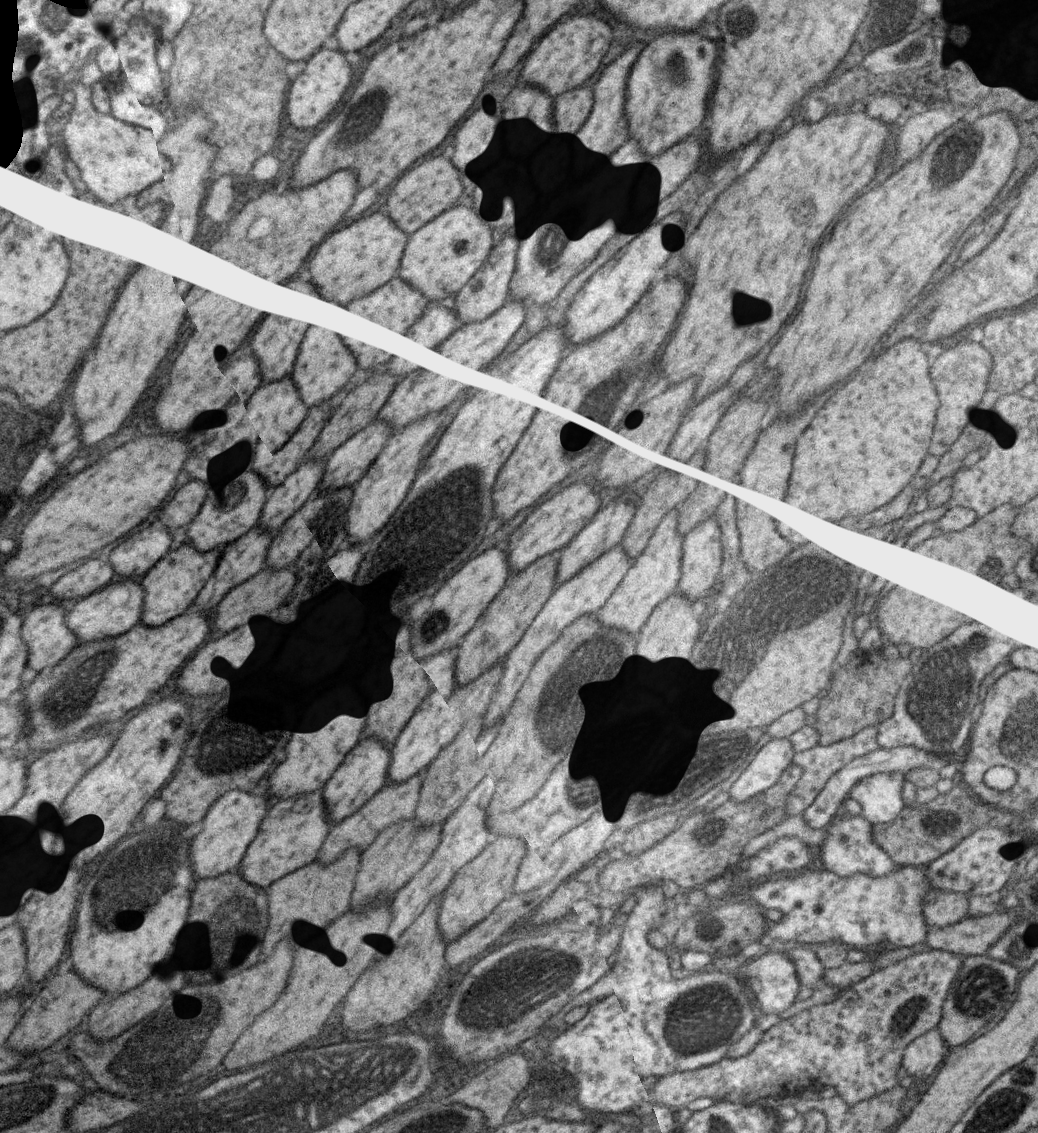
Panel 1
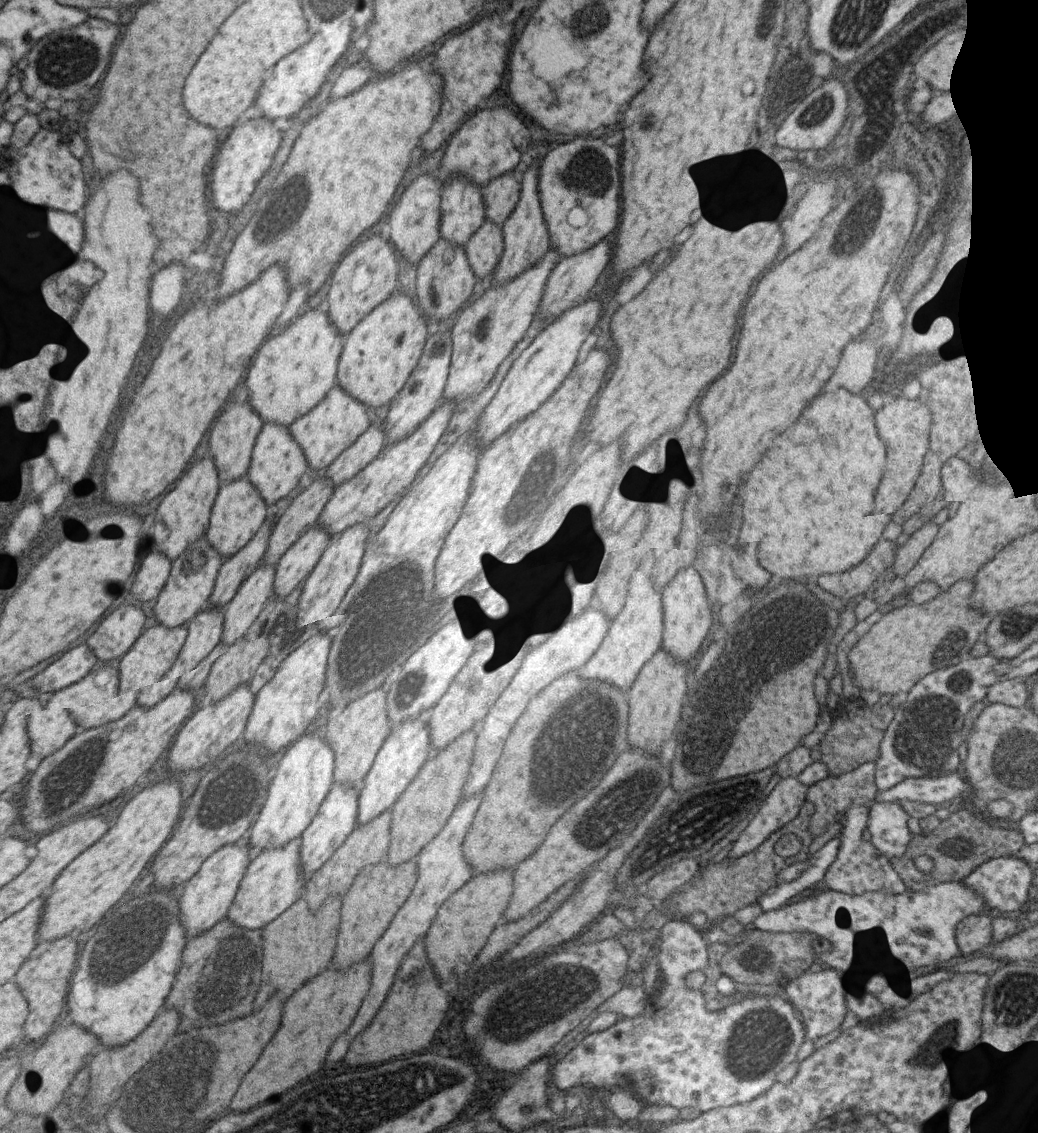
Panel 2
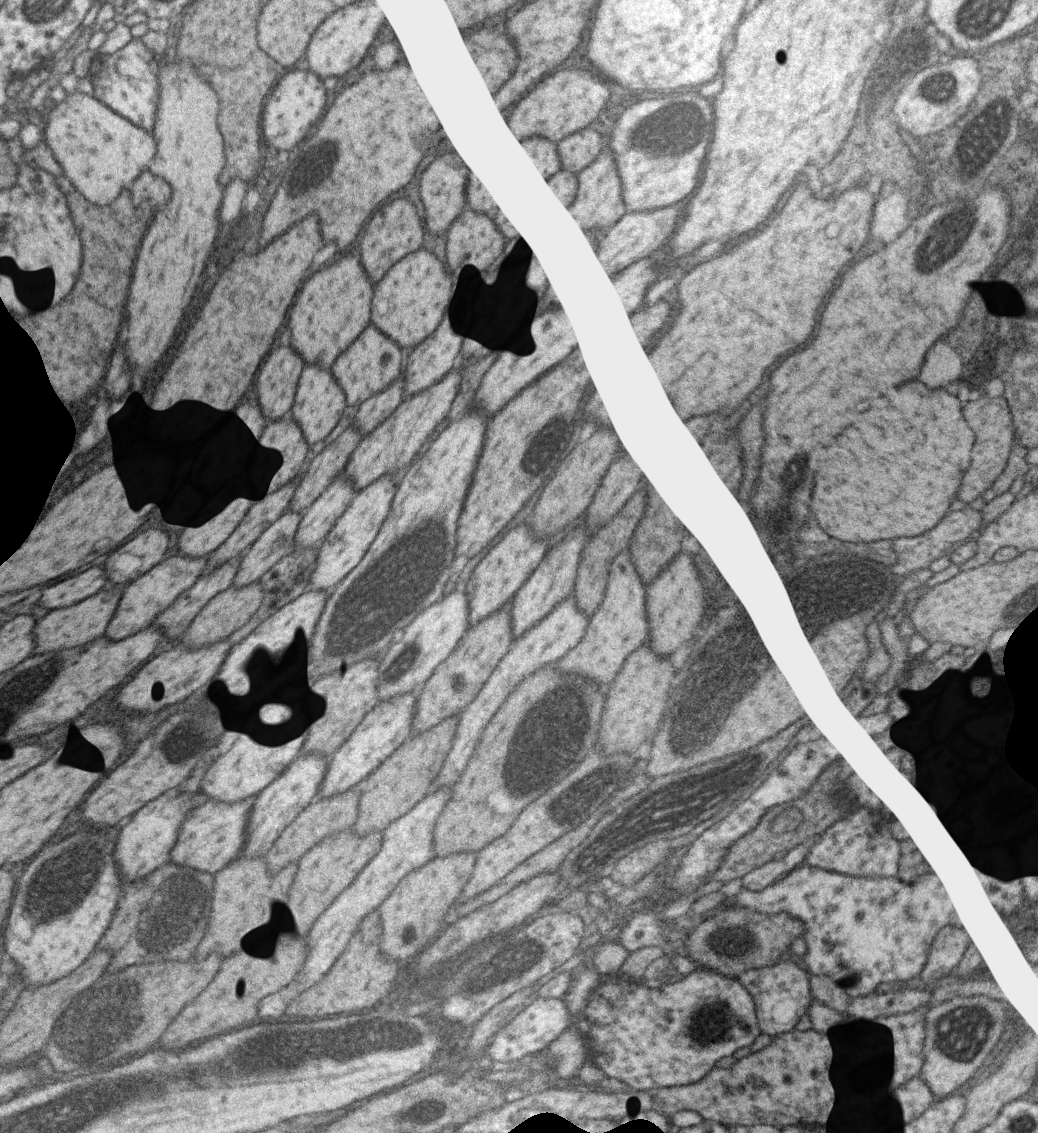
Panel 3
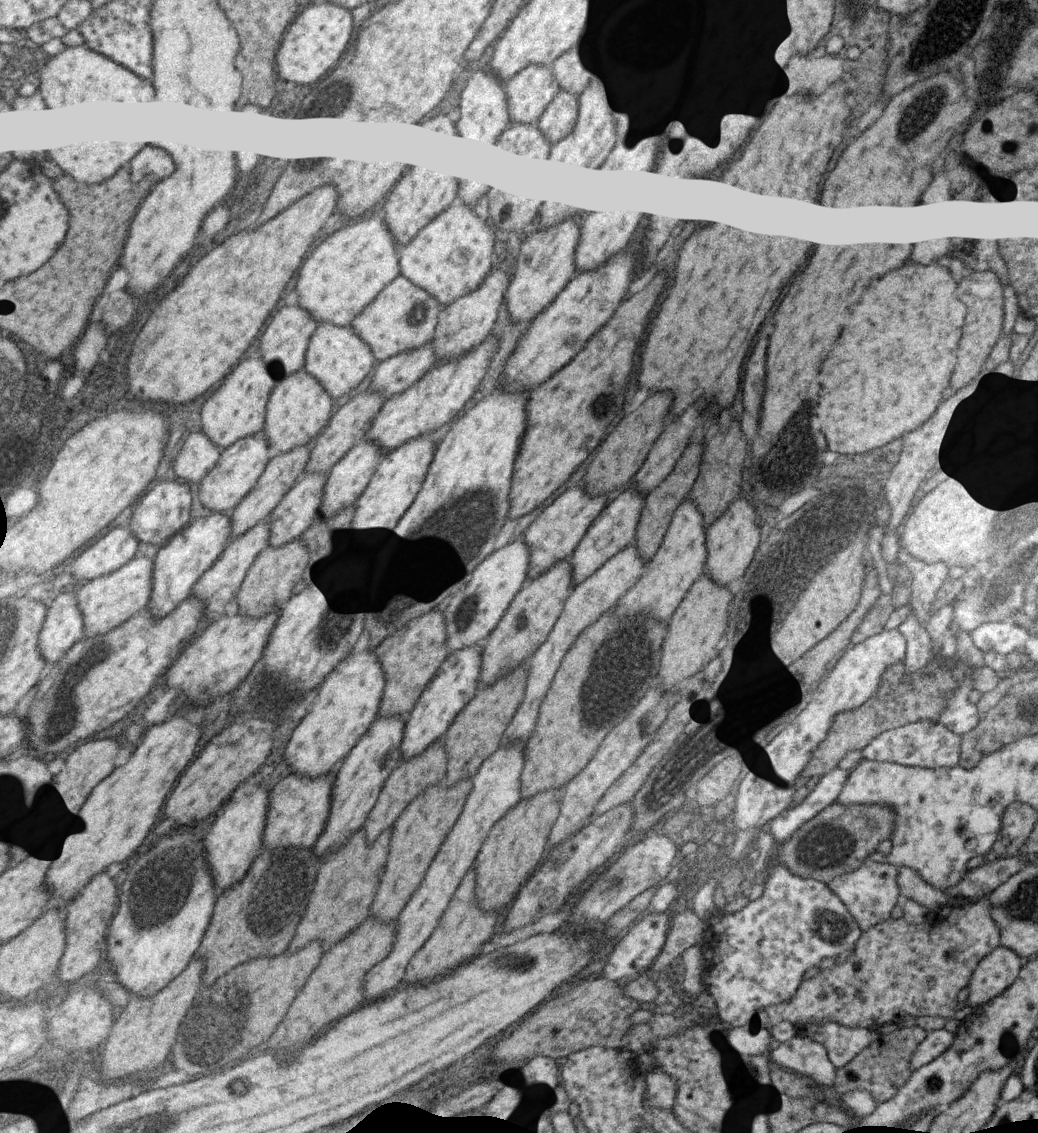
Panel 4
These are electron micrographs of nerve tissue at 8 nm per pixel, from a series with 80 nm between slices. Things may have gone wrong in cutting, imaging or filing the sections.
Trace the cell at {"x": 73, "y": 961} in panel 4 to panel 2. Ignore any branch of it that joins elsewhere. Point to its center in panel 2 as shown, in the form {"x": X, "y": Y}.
{"x": 45, "y": 978}

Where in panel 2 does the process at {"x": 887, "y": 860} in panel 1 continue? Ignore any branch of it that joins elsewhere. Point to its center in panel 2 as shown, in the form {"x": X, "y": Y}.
{"x": 862, "y": 868}

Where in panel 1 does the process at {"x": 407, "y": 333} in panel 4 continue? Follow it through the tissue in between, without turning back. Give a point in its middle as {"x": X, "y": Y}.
{"x": 383, "y": 318}

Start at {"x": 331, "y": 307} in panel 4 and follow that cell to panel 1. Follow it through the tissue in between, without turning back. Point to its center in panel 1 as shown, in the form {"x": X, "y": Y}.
{"x": 353, "y": 263}

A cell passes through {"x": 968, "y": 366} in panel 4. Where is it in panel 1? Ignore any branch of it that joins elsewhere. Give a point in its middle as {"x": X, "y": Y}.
{"x": 960, "y": 375}

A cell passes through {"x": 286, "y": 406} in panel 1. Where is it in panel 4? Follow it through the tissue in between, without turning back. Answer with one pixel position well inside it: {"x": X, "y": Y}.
{"x": 298, "y": 407}

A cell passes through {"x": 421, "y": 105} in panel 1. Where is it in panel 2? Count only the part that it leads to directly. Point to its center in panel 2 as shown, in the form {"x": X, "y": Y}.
{"x": 344, "y": 168}

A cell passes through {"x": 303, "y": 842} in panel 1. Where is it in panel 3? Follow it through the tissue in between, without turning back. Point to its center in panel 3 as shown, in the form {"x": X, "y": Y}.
{"x": 210, "y": 838}

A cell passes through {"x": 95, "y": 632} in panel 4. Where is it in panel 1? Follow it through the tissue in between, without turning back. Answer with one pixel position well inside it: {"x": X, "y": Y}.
{"x": 119, "y": 608}

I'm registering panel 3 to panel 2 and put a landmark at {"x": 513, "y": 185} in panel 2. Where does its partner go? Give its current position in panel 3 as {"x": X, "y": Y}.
{"x": 595, "y": 131}

